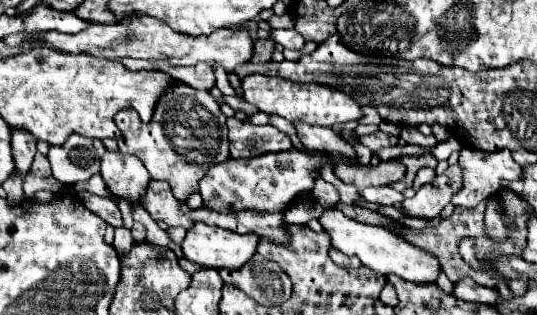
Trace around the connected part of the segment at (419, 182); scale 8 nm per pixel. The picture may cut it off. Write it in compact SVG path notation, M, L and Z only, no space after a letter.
M422 168L418 174L416 174L416 178L414 178L414 190L420 190L426 182L430 182L432 178L436 176L436 172L432 170L432 168Z

